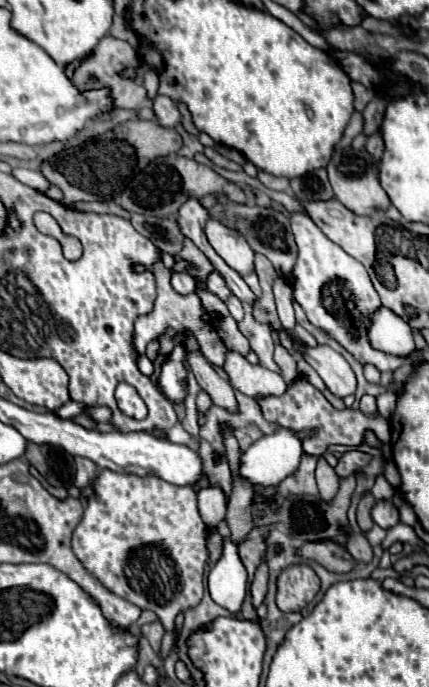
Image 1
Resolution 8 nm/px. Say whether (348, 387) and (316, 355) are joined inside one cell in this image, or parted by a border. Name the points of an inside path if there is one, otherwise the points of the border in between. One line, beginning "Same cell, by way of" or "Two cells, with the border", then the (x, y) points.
Same cell, by way of (344, 388), (328, 369)

